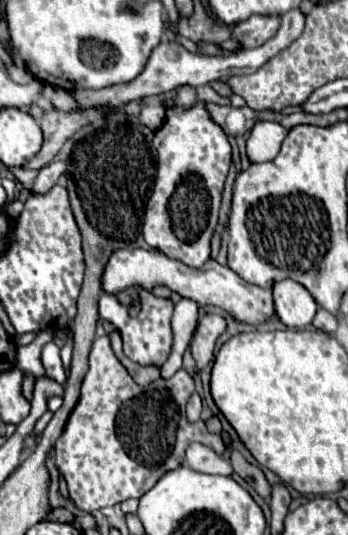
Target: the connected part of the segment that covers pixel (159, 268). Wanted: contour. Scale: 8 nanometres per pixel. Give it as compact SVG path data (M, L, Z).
M115 250L105 266L101 288L105 294L119 294L131 286L139 286L147 292L151 292L155 286L167 286L169 290L177 292L181 298L191 298L197 306L219 306L233 314L233 318L247 322L247 324L259 324L273 316L273 298L271 290L255 286L239 278L231 268L217 264L215 260L207 260L201 268L185 266L179 260L167 258L163 252L155 250Z

